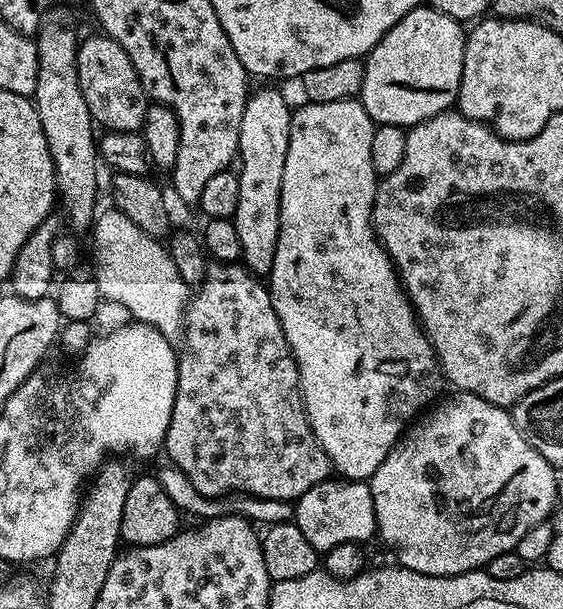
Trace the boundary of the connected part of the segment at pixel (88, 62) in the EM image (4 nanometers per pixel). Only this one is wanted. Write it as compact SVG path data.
M97 32L94 38L80 39L77 48L77 71L79 88L83 88L83 100L91 112L94 123L106 131L137 132L145 122L145 113L151 105L145 97L145 89L131 64L131 56L119 48L113 38L106 38L104 33Z

